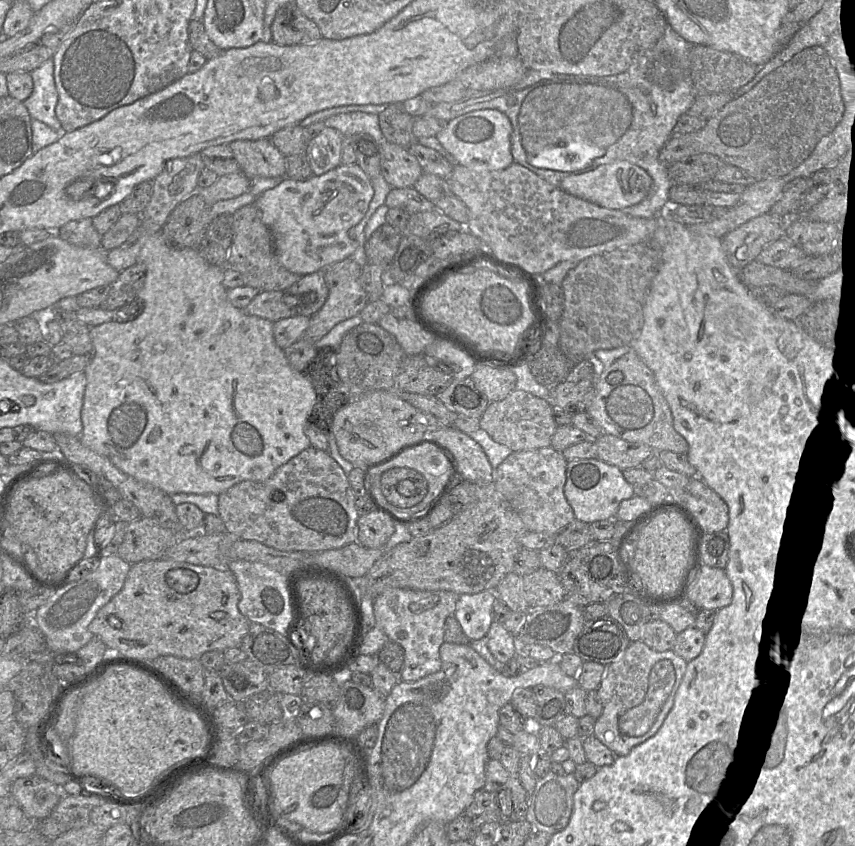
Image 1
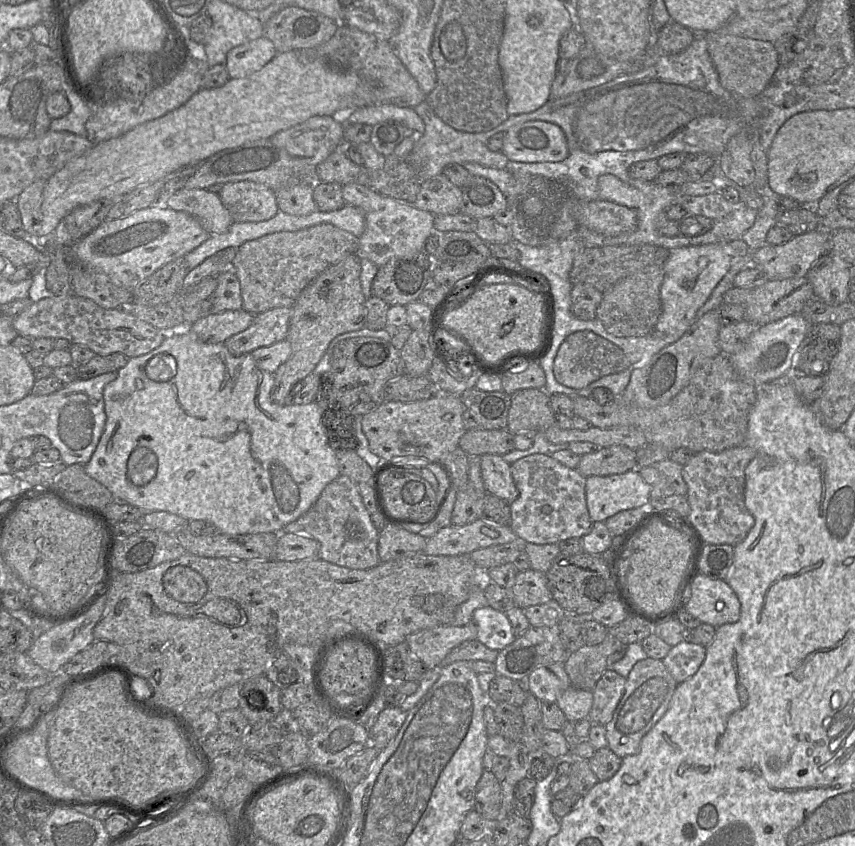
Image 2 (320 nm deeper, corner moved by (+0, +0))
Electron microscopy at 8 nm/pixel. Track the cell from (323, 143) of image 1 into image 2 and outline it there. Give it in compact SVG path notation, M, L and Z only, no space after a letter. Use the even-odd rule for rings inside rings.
M357 183L342 185L342 194L346 205L358 207L364 212L365 230L359 237L358 255L378 267L392 259L414 258L425 252L428 237L438 233L434 228L435 215L416 208L413 203L396 200Z

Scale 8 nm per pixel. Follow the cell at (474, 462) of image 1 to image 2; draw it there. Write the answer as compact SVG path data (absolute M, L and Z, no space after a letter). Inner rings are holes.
M483 454L480 457L480 471L488 494L512 503L519 492L513 481L510 465L496 454Z

